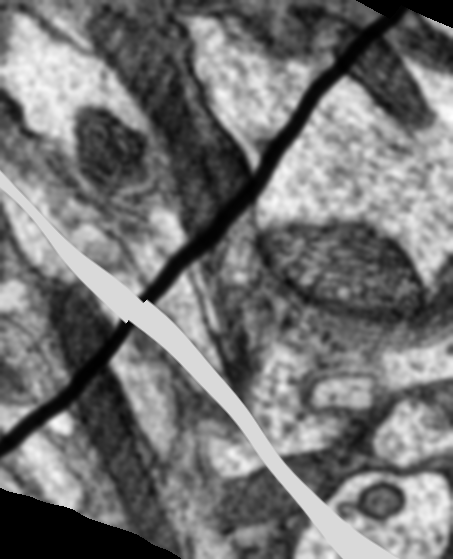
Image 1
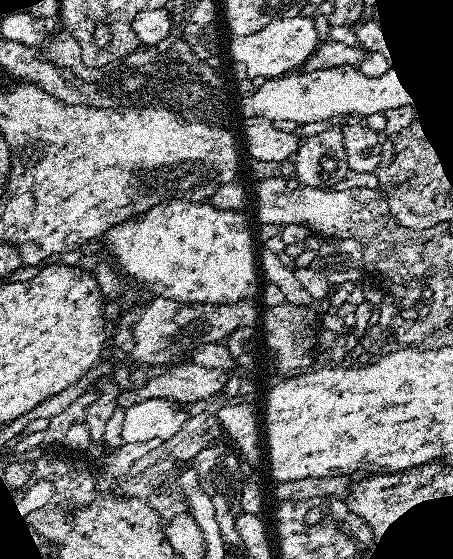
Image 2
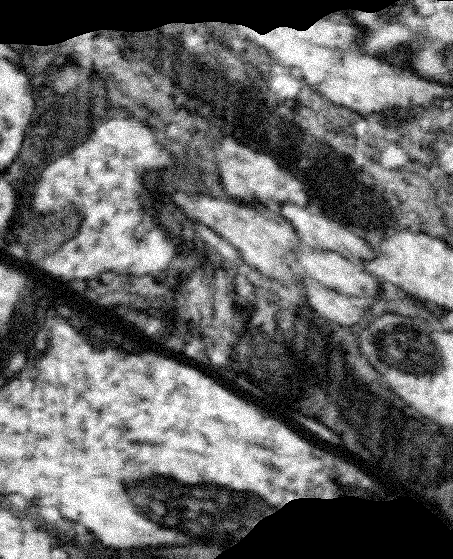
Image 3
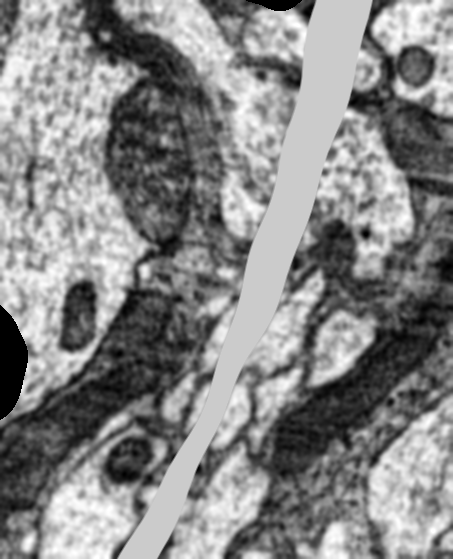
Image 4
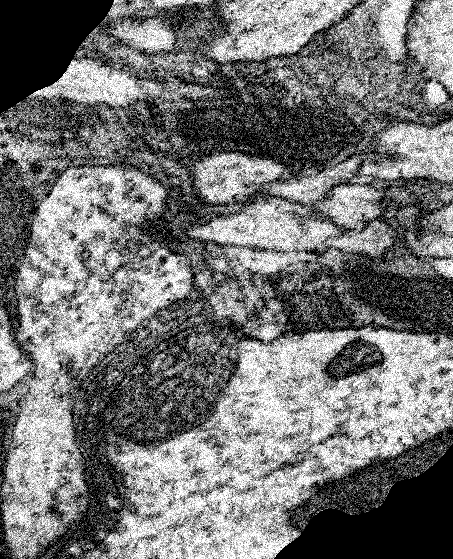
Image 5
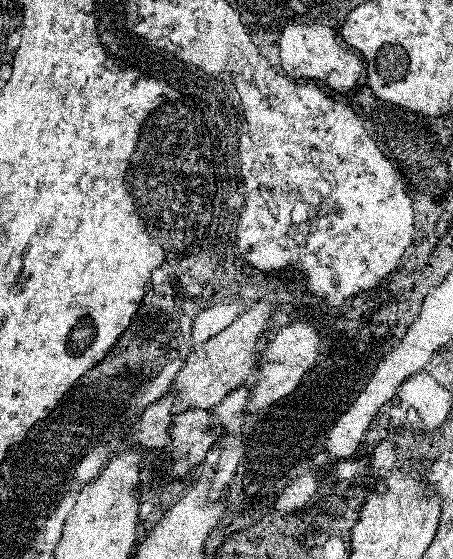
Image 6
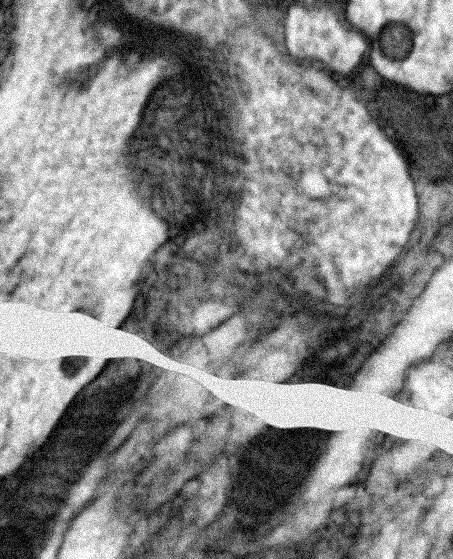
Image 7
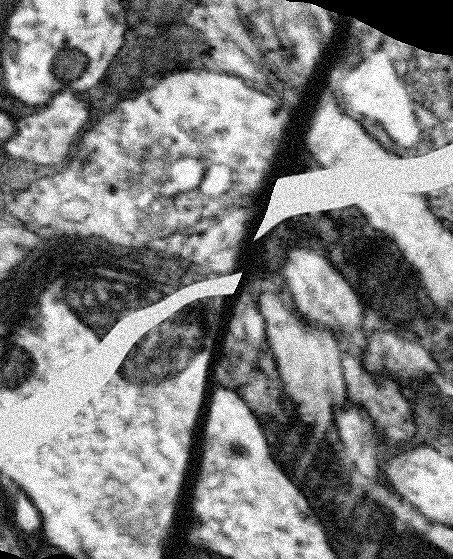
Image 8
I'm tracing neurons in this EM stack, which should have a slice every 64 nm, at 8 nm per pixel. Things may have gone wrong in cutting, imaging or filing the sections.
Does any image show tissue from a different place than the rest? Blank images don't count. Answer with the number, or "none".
2

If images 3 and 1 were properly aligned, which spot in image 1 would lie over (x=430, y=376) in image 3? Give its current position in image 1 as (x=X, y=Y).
(x=98, y=107)

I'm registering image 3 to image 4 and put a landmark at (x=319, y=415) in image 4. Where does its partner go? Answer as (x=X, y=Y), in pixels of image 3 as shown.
(x=344, y=198)

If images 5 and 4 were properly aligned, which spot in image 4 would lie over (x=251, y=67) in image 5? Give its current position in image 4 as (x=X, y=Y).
(x=387, y=437)

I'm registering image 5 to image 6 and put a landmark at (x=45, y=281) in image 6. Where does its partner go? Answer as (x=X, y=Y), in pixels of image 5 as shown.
(x=342, y=419)

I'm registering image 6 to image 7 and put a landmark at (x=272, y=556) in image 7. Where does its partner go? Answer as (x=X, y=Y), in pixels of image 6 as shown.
(x=279, y=520)

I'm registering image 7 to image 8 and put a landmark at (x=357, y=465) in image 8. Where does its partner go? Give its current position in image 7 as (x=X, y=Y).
(x=85, y=482)

